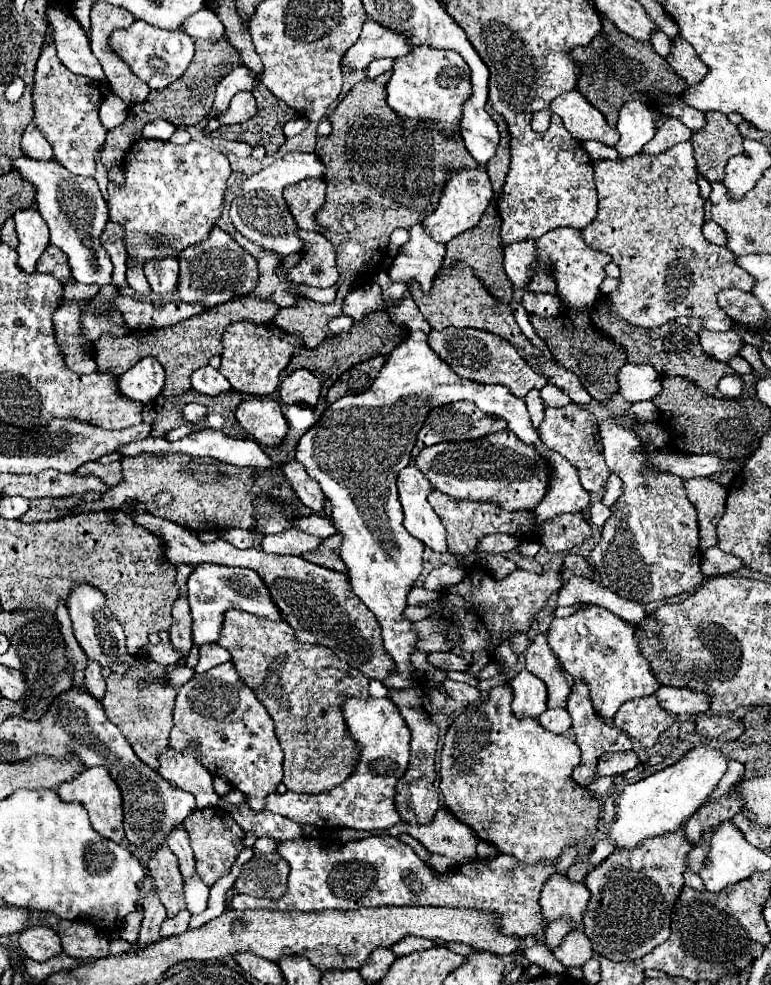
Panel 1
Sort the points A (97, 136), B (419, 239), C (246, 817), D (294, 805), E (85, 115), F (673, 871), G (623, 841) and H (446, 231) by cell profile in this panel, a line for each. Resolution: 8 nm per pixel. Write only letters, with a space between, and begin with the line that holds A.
A E
B
C
D
F
G
H

